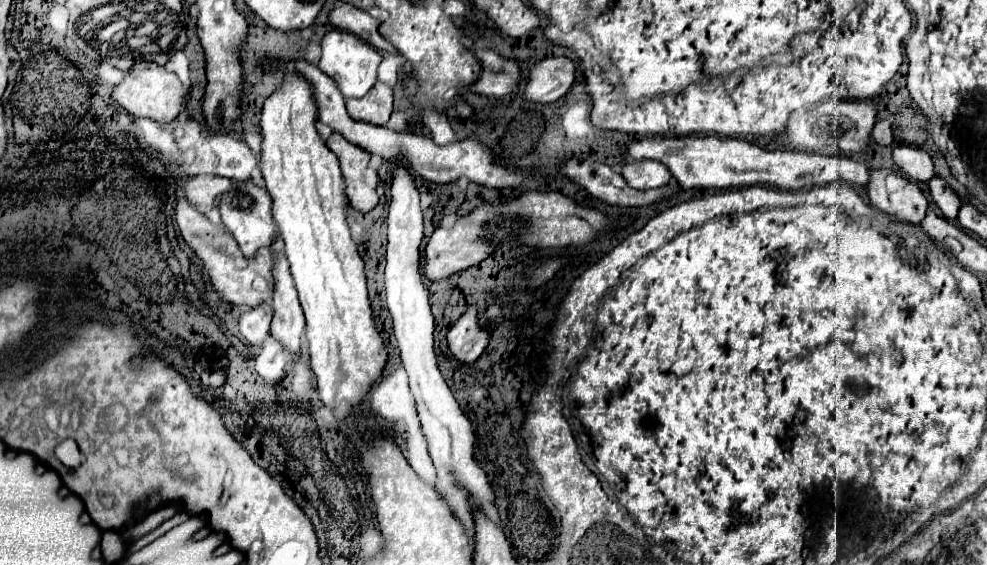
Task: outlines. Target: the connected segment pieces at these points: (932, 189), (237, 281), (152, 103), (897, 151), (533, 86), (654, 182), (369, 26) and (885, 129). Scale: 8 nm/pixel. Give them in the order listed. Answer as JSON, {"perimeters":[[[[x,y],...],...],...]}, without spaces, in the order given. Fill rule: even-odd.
{"perimeters":[[[[933,177],[929,181],[929,193],[933,203],[939,207],[939,211],[943,213],[945,219],[949,219],[951,223],[957,221],[957,213],[961,207],[961,199],[959,195],[951,189],[951,185],[939,177]]],[[[179,199],[177,207],[175,207],[175,225],[181,231],[183,241],[191,247],[191,251],[199,257],[199,261],[203,263],[203,269],[209,275],[209,283],[211,289],[217,293],[217,297],[229,305],[235,307],[257,307],[263,301],[271,301],[271,293],[273,293],[273,277],[271,277],[271,267],[273,267],[273,257],[269,247],[259,249],[259,253],[253,259],[245,259],[241,255],[241,251],[237,249],[235,241],[231,241],[231,237],[217,237],[215,241],[215,225],[201,215],[195,207],[191,207],[187,203],[187,199]]],[[[151,61],[135,63],[129,69],[129,73],[125,73],[123,81],[119,85],[115,85],[111,91],[113,101],[117,105],[121,105],[129,115],[149,117],[157,123],[171,123],[177,117],[179,105],[185,101],[185,95],[187,95],[187,89],[179,81],[179,77],[175,73],[165,71],[165,67],[151,63]]],[[[895,147],[893,149],[893,159],[899,165],[899,169],[917,183],[927,183],[935,175],[933,161],[931,161],[929,153],[923,151],[923,149]]],[[[547,57],[529,69],[523,99],[545,105],[561,99],[573,85],[575,65],[567,57]]],[[[633,161],[623,165],[623,179],[633,189],[659,189],[671,181],[671,173],[659,161]]],[[[343,3],[339,9],[331,11],[329,21],[331,21],[333,27],[339,27],[343,31],[351,31],[351,33],[359,35],[363,41],[371,43],[379,51],[399,55],[397,49],[393,49],[393,45],[385,37],[381,37],[381,33],[379,33],[381,21],[371,17],[367,11],[361,11],[357,7],[349,5],[349,3]]],[[[887,119],[877,121],[871,135],[873,135],[873,141],[877,141],[879,145],[891,145],[893,143],[893,129],[891,129],[891,123]]]]}

